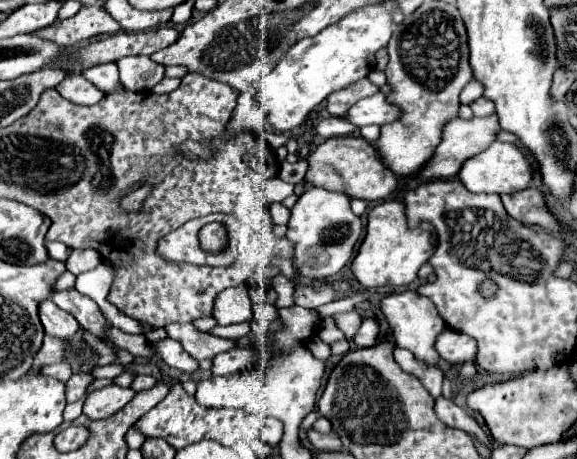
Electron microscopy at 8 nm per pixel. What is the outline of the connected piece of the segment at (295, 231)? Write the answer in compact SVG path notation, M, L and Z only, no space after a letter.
M309 187L295 207L287 223L287 237L295 243L295 267L305 279L325 279L339 273L353 257L355 243L361 237L363 223L351 211L351 197L343 191L329 191L325 187Z

